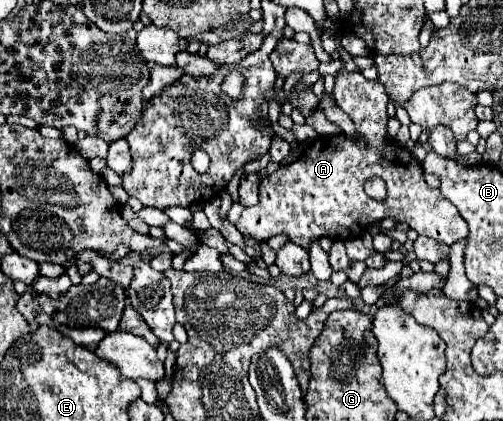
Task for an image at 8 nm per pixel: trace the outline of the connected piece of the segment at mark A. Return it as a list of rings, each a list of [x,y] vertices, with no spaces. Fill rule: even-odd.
[[[339,71],[333,95],[339,97],[339,107],[355,123],[359,137],[347,137],[345,133],[319,137],[297,161],[267,175],[259,187],[259,203],[243,211],[237,229],[257,241],[267,241],[269,237],[283,233],[289,241],[309,249],[311,243],[321,237],[331,237],[335,241],[363,237],[367,229],[389,217],[407,223],[419,235],[437,239],[445,245],[465,239],[469,229],[459,211],[443,199],[439,189],[425,183],[421,163],[397,141],[389,139],[389,97],[381,81],[369,81],[361,71]],[[373,175],[379,175],[387,183],[387,199],[383,203],[367,197],[363,191],[365,181]]]

